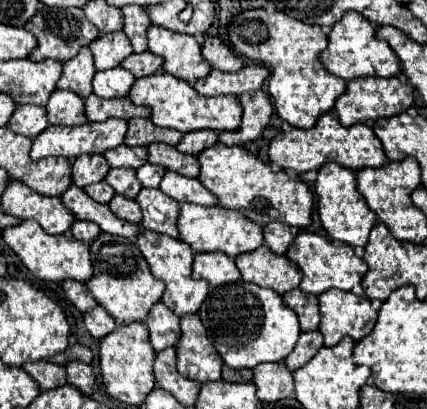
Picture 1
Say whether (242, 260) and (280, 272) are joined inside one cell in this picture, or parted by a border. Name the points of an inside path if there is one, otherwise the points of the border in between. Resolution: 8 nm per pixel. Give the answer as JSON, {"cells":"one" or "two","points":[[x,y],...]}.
{"cells":"one","points":[[257,260]]}

